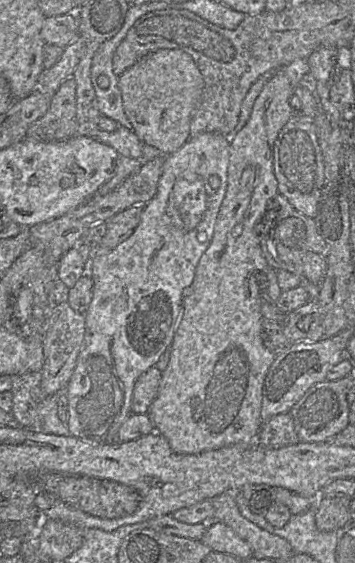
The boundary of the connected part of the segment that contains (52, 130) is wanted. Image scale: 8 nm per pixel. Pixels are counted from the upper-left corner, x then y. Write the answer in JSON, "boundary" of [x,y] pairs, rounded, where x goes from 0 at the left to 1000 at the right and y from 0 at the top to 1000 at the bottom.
{"boundary":[[[206,137],[180,142],[144,174],[132,199],[76,231],[73,245],[115,252],[161,252],[217,240],[214,146]]]}

